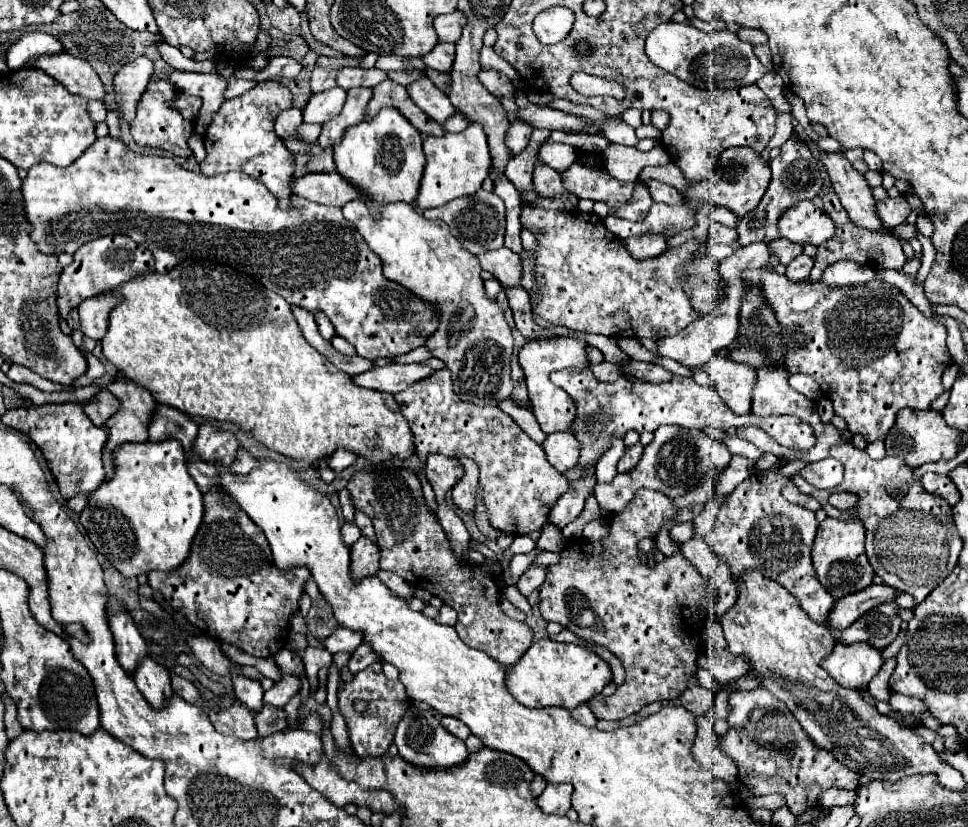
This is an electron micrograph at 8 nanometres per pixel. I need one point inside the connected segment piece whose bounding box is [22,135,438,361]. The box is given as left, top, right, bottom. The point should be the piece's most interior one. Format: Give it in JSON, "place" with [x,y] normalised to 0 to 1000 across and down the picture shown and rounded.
{"place":[322,310]}

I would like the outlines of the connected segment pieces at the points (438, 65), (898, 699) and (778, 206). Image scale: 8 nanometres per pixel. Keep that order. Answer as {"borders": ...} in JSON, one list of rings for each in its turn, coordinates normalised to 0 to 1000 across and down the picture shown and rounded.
{"borders":[[[[452,52],[442,67],[438,67],[438,79],[442,83],[455,86],[455,88],[465,88],[467,83],[467,67],[471,67],[471,59],[467,52]]],[[[919,836],[919,852],[921,852],[924,857],[928,857],[934,867],[936,867],[938,862],[944,862],[944,865],[946,865],[946,877],[950,877],[950,860],[957,857],[955,848],[946,845],[946,843],[938,843],[938,840],[924,838],[924,836]]],[[[818,161],[818,166],[806,178],[806,187],[802,192],[798,192],[795,204],[798,204],[798,219],[793,224],[793,231],[789,233],[785,248],[775,255],[773,260],[769,260],[760,274],[762,279],[762,294],[779,294],[779,291],[787,291],[787,294],[795,294],[800,289],[804,289],[804,265],[806,260],[820,245],[831,243],[831,241],[841,241],[847,233],[849,226],[849,214],[847,214],[847,204],[845,197],[841,195],[837,180],[833,178],[833,173]]]]}

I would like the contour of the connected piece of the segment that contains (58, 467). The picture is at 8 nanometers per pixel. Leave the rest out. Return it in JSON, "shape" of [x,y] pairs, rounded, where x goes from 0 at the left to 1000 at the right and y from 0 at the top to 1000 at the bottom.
{"shape":[[[62,487],[62,490],[37,490],[37,492],[19,492],[8,495],[2,502],[6,516],[19,519],[29,526],[43,545],[58,586],[66,603],[72,603],[81,596],[95,596],[110,577],[105,562],[105,543],[110,536],[110,521],[99,516],[87,499],[81,487]]]}

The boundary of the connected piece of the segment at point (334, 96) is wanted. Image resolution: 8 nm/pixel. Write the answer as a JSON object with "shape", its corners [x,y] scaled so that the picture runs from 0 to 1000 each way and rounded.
{"shape":[[[345,105],[345,108],[322,115],[318,127],[312,132],[314,149],[331,149],[333,151],[333,149],[345,144],[353,134],[355,120],[357,120],[357,110],[353,105]]]}

